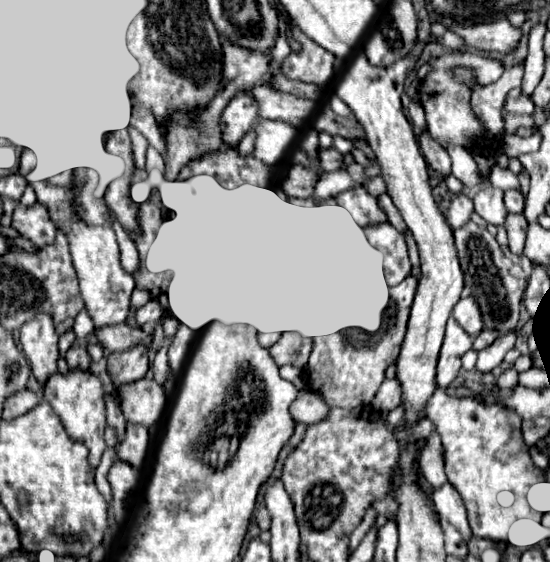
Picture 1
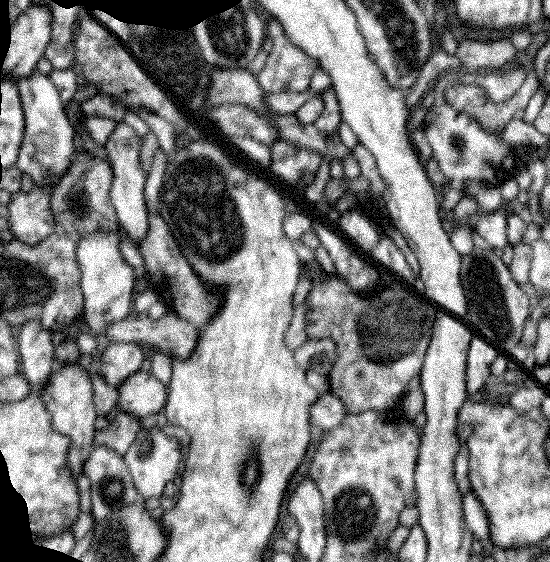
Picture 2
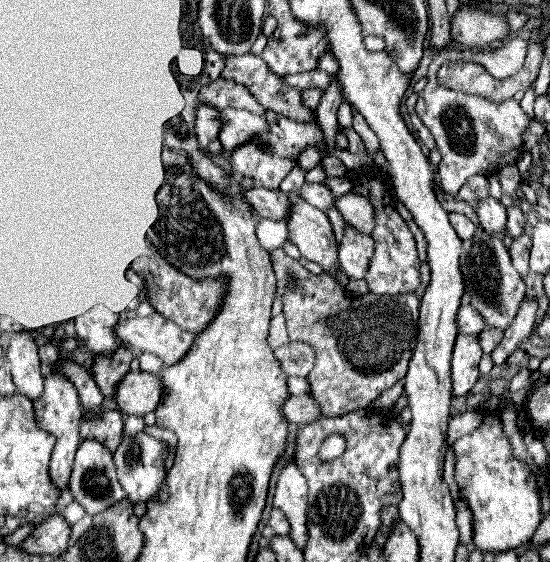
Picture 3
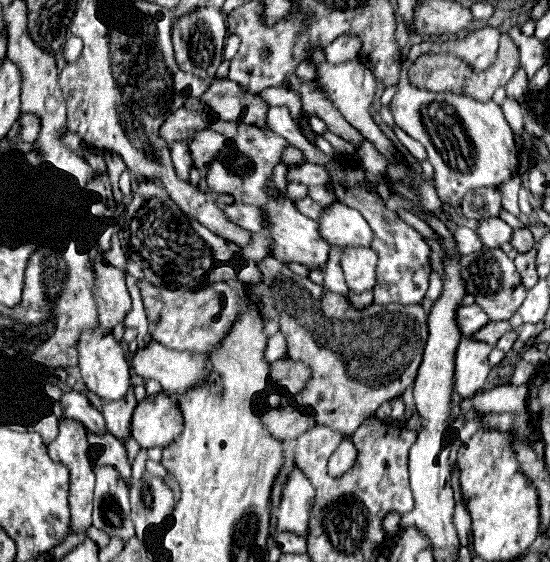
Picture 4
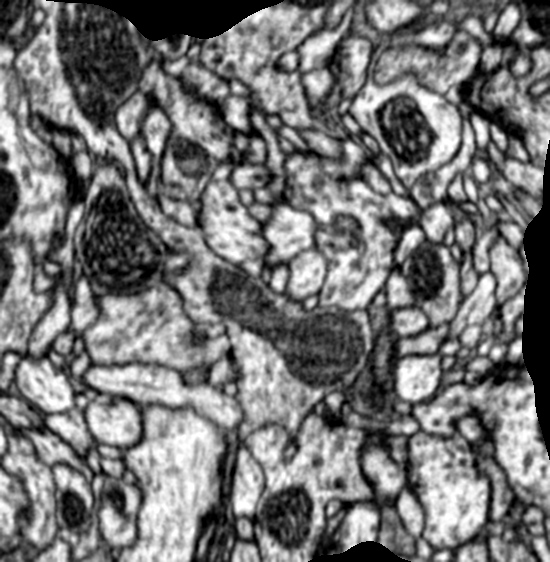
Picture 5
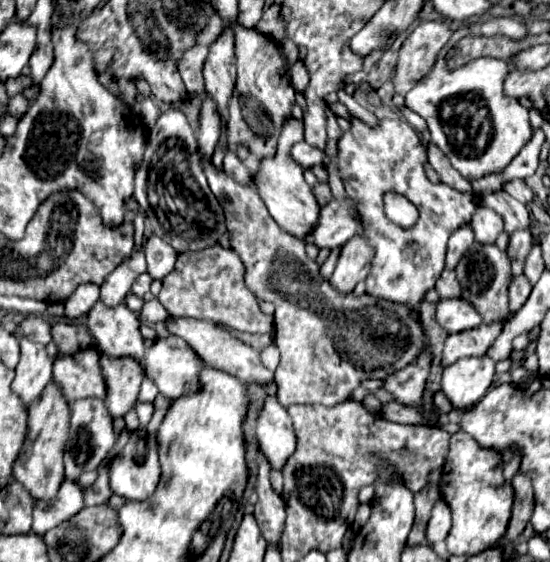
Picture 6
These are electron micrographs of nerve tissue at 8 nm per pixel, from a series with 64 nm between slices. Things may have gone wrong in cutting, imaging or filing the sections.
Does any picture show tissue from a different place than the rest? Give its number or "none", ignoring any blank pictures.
none

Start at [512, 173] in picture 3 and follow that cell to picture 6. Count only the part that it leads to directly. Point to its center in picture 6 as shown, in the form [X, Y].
[518, 189]

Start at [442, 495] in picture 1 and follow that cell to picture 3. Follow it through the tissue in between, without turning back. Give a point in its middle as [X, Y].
[465, 520]

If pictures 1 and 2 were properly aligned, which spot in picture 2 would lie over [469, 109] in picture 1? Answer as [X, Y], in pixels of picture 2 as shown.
[478, 133]

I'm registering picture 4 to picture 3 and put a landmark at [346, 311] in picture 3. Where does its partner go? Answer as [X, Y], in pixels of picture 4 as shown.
[351, 322]

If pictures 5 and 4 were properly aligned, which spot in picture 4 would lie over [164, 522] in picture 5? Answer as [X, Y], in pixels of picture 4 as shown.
[194, 531]

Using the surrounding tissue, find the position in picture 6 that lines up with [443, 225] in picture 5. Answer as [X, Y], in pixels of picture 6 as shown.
[501, 221]

